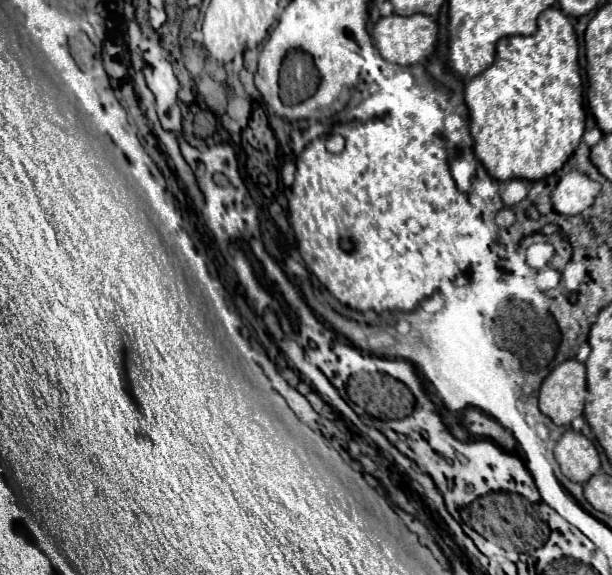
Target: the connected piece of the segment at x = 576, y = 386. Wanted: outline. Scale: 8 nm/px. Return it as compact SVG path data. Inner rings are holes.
M578 360L556 366L540 388L540 410L554 424L570 424L586 406L586 368Z

